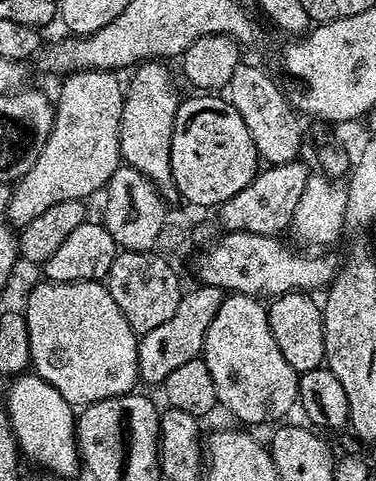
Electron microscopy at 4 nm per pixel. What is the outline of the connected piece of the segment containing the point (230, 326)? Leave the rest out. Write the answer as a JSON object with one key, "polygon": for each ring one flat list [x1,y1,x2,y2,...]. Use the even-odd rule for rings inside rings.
{"polygon":[[230,293,226,295,220,303,219,310,216,311,216,317,212,319,211,326,208,327,207,337,204,339,204,345,201,352,201,360,205,361,208,371,212,371,212,383,216,383,216,395,218,396,218,405,221,408,226,408,232,416,235,417,235,422,241,423,246,427,254,427,250,425,262,425,265,421,278,421,281,422,286,412,290,408,295,408,298,399,298,379,300,374,288,367,288,359,284,359,284,354,280,352,280,347,276,347,276,339,272,339,272,327,268,327,268,315,266,314,267,306,263,304,259,298,249,297,243,293]]}

